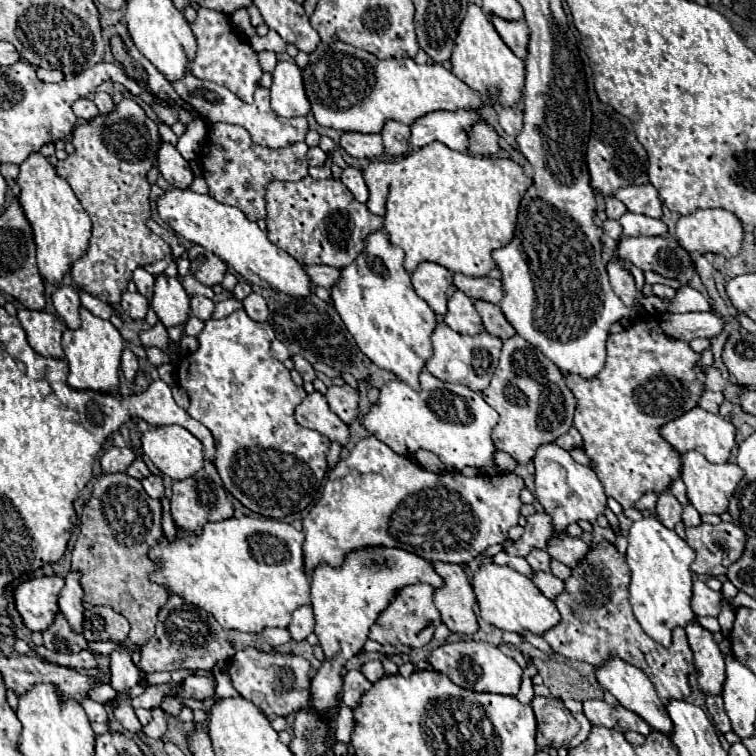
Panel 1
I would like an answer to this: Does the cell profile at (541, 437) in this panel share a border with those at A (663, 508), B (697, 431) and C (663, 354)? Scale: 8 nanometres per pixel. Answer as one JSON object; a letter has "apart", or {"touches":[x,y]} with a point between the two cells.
{"A":"apart","B":"apart","C":{"touches":[572,395]}}

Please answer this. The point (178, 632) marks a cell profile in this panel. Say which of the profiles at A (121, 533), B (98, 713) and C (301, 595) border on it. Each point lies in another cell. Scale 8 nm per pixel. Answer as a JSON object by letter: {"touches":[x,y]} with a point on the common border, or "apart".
{"A":{"touches":[155,623]},"B":"apart","C":{"touches":[212,615]}}

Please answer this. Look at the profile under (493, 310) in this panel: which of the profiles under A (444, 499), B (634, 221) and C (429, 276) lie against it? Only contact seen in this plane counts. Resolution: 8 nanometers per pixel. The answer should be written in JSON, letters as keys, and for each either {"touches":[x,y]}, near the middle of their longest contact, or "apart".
{"A":"apart","B":"apart","C":"apart"}

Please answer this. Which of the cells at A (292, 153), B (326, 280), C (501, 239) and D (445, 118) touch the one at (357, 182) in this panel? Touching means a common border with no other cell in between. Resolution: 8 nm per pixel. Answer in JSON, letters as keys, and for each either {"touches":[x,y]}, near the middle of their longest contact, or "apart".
{"A":"apart","B":"apart","C":{"touches":[366,186]},"D":"apart"}

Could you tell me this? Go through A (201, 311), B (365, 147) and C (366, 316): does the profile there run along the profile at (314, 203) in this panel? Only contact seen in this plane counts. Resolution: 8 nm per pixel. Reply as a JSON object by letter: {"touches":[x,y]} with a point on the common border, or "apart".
{"A":"apart","B":"apart","C":{"touches":[363,249]}}

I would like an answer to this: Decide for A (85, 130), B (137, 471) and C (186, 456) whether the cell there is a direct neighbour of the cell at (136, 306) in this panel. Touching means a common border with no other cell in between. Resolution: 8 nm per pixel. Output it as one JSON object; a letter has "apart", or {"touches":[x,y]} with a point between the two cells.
{"A":{"touches":[121,298]},"B":"apart","C":"apart"}

